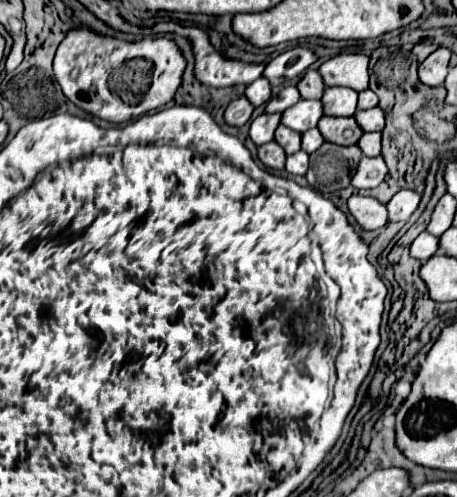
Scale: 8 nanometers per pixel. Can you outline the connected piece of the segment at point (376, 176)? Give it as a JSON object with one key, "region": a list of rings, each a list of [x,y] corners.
{"region":[[[363,157],[359,161],[359,167],[351,179],[351,185],[355,189],[373,189],[377,187],[387,175],[387,165],[383,157]]]}

